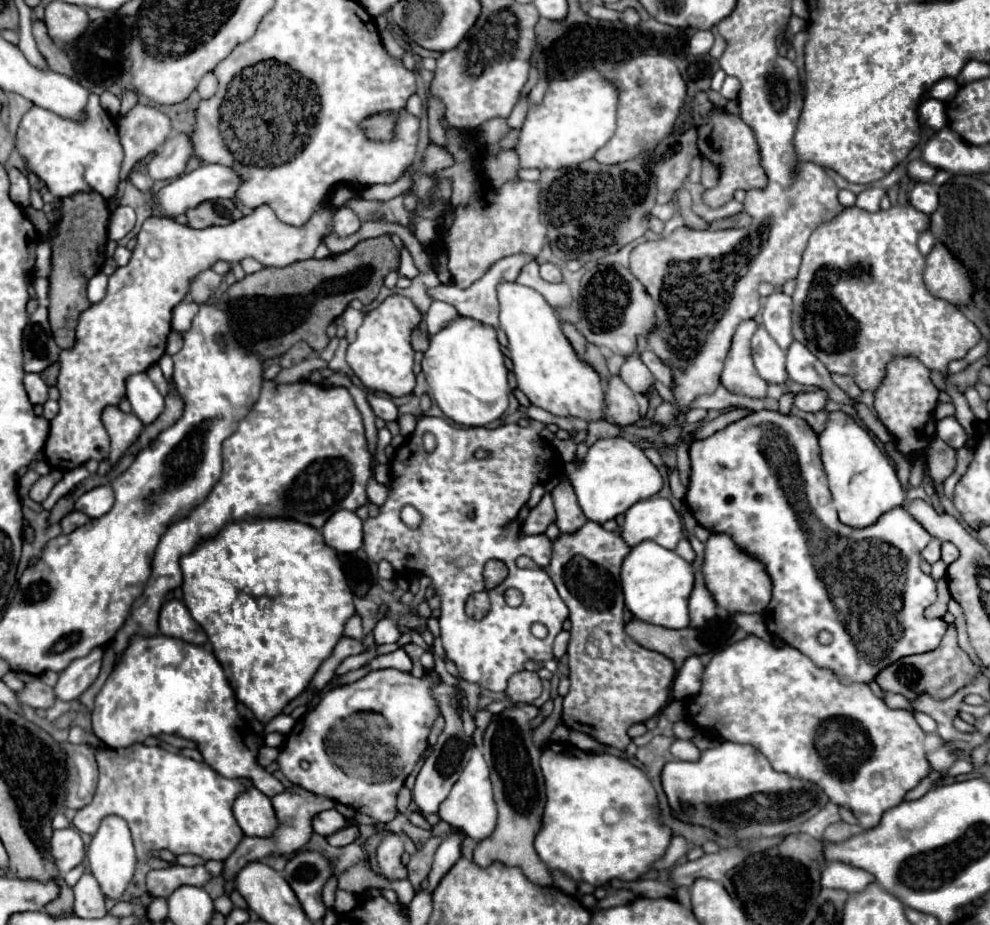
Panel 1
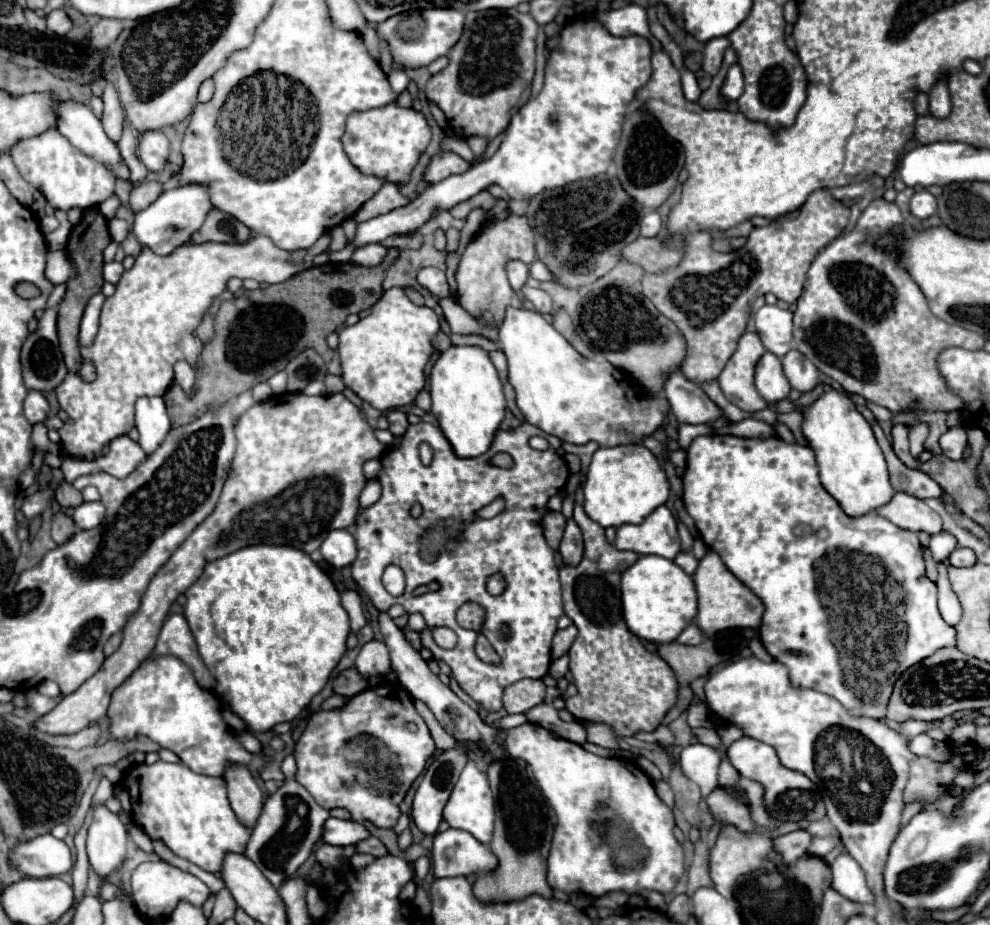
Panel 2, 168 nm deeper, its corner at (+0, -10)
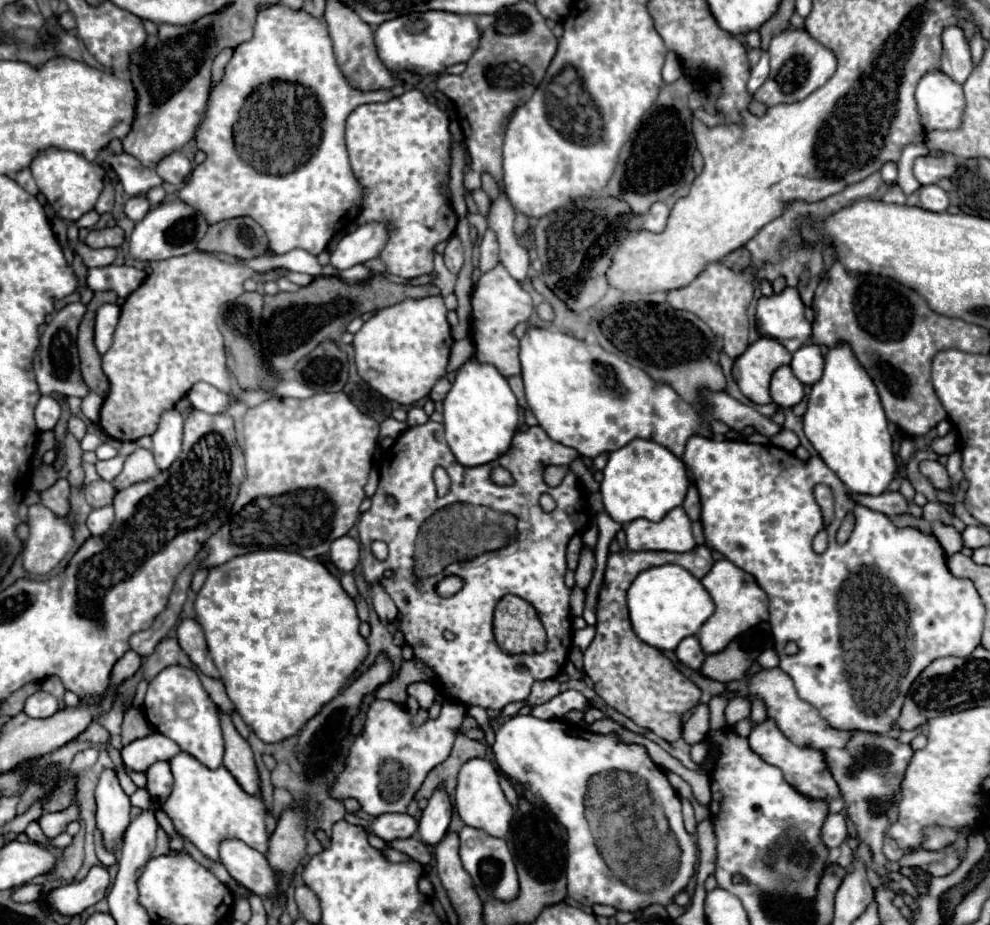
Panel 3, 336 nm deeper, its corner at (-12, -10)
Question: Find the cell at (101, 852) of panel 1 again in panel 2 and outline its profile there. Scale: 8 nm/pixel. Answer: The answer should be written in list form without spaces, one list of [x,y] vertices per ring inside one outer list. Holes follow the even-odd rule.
[[[105,806],[95,810],[93,824],[87,836],[87,856],[95,874],[107,880],[117,872],[127,858],[127,828],[117,814],[109,812]]]

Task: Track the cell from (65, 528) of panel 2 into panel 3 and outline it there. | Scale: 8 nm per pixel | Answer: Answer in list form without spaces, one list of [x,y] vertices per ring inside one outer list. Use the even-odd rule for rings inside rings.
[[[59,478],[51,488],[47,488],[47,490],[41,492],[41,502],[47,508],[51,508],[55,514],[65,516],[71,510],[71,506],[69,506],[69,494],[71,494],[69,482],[65,478]]]

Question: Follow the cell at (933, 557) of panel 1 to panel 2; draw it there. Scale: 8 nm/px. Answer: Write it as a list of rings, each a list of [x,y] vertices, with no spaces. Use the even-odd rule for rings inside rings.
[[[941,532],[941,536],[931,536],[929,550],[931,550],[935,562],[943,562],[955,550],[955,546],[957,546],[957,540],[949,532]]]

